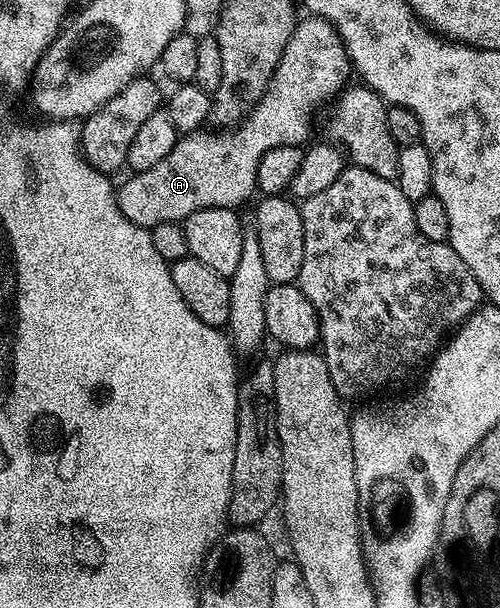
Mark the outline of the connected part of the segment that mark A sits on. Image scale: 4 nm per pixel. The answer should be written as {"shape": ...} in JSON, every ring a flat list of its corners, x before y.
{"shape":[[306,17,307,19,300,18,295,24,295,31,289,37,289,41,283,50,281,61,277,65,277,69,271,78,271,84,267,87,267,91,261,97,261,101,257,106,247,114,247,118,239,124,238,127,230,129,200,129,192,131,190,135,182,136,173,145,173,149,169,149,166,155,158,165,153,165,153,169,145,169,144,171,136,171,127,179,123,184,118,184,117,198,119,201,119,208,121,213,125,215,128,221,138,227,146,227,148,229,161,225,162,223,177,223,182,224,183,220,188,219,191,214,201,209,209,209,210,207,229,207,232,209,242,208,242,203,250,197,251,194,256,194,257,188,255,182,257,181,257,165,261,165,261,157,265,157,265,153,269,153,269,149,277,149,281,145,293,145,294,147,303,147,304,144,312,138,311,135,311,122,315,119,315,110,324,103,330,104,332,100,338,96,339,92,344,90,352,82,353,68,351,65,351,58,345,49,345,45,341,41,341,37,337,33,337,29,333,29,333,25,329,21,320,19,318,17]]}

